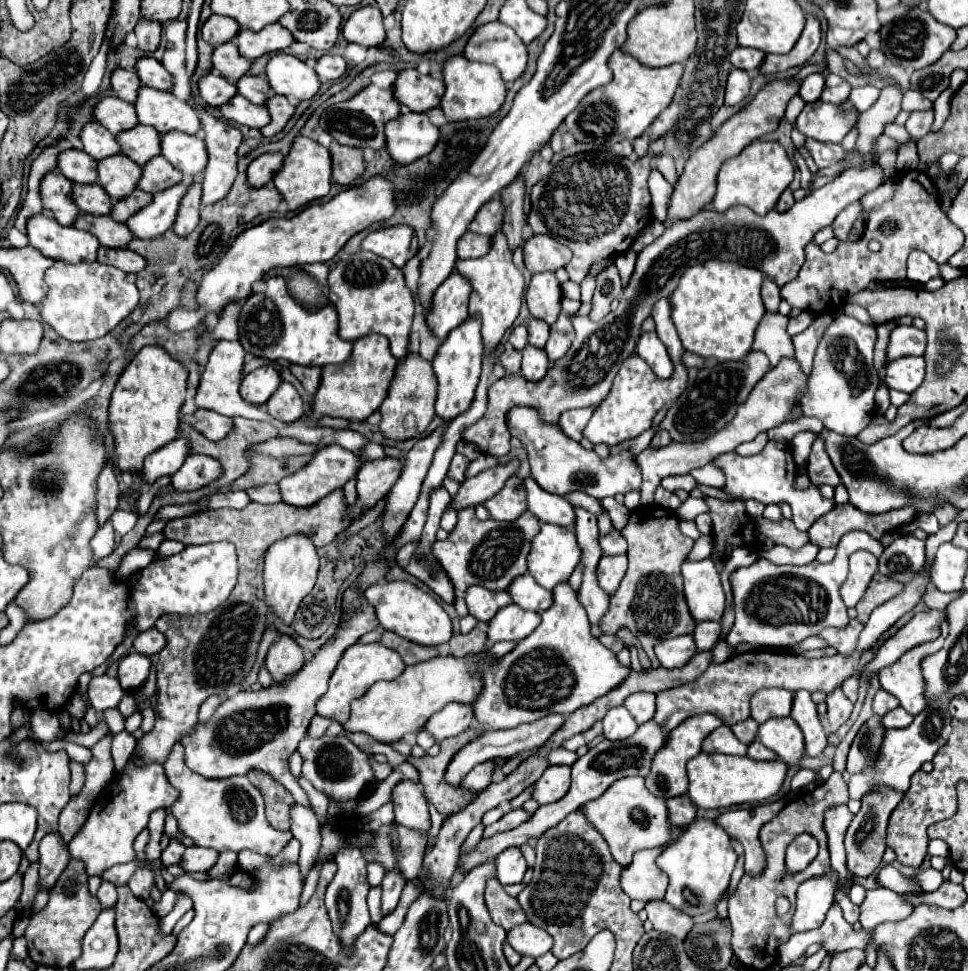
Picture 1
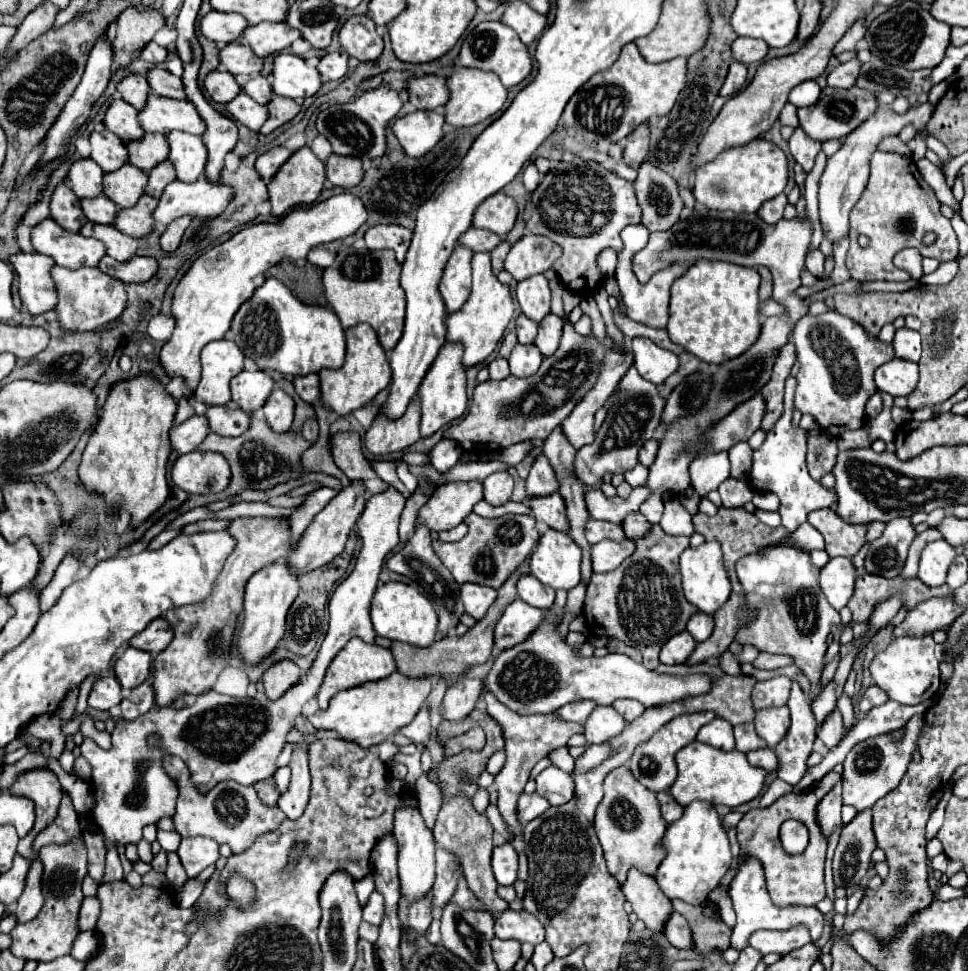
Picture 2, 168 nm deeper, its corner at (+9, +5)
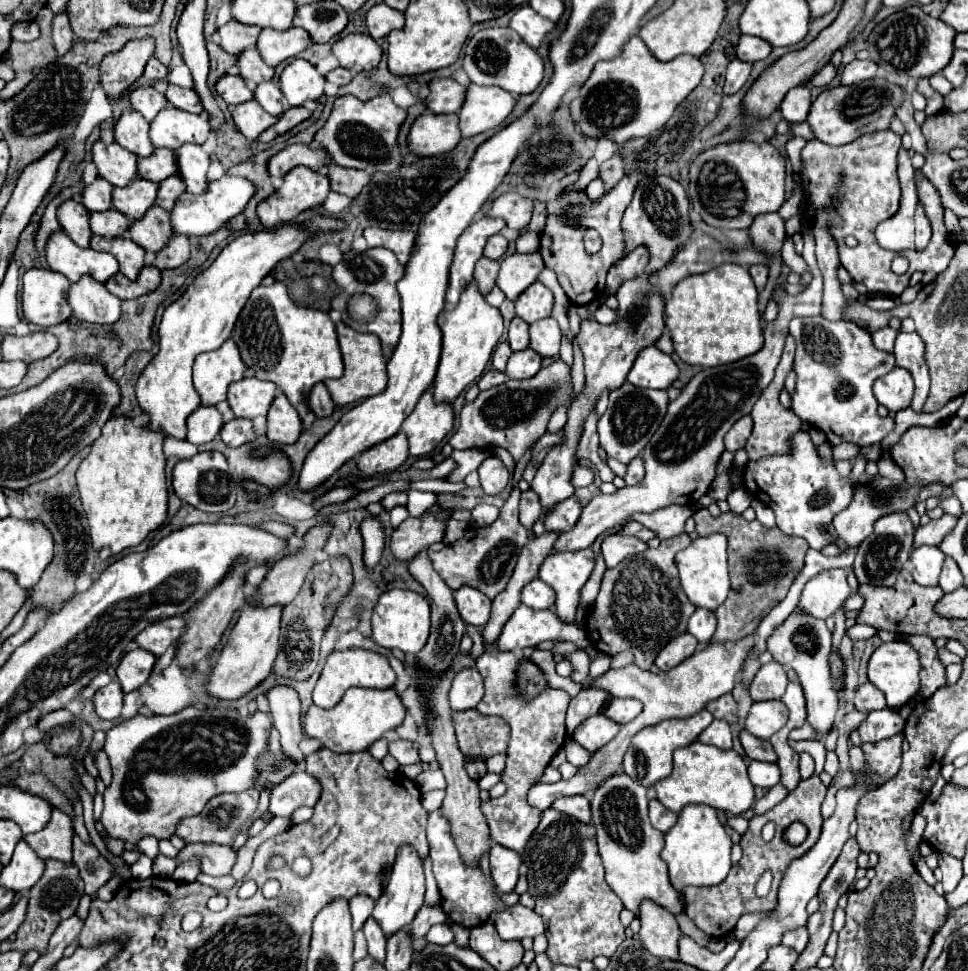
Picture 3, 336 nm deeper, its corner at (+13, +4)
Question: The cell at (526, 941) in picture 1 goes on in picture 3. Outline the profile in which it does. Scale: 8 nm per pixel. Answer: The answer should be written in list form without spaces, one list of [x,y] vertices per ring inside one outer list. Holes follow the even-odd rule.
[[[520,903],[500,911],[494,917],[494,927],[496,927],[498,935],[506,941],[536,937],[536,935],[544,933],[544,923],[542,923],[540,915],[536,915],[536,911],[520,905]]]

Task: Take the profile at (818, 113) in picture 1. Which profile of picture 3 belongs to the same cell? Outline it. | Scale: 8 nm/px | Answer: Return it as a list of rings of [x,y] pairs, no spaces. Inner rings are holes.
[[[874,77],[856,85],[840,85],[834,89],[822,91],[810,107],[808,123],[822,143],[828,145],[844,145],[852,143],[860,135],[890,129],[890,121],[896,117],[896,107],[902,105],[906,99],[904,89],[898,83],[890,83],[884,77]]]

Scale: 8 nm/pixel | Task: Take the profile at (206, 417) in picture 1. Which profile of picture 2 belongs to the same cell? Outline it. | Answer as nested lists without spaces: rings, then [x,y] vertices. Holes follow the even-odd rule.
[[[208,406],[206,414],[210,430],[220,436],[240,436],[248,424],[250,416],[244,410],[230,410],[226,406]]]

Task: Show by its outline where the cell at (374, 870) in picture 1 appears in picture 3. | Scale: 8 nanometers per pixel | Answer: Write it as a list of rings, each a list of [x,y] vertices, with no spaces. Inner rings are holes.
[[[356,895],[350,899],[350,915],[352,915],[352,929],[358,931],[364,927],[366,919],[370,917],[374,907],[374,899],[366,897],[366,895]]]

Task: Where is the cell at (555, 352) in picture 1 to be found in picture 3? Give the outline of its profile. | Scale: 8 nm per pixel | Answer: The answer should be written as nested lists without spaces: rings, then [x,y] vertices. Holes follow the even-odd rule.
[[[546,317],[530,325],[530,347],[542,357],[556,357],[560,351],[562,333],[556,319]]]

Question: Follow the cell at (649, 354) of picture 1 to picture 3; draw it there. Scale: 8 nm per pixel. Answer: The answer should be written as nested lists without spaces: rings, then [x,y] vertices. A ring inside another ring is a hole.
[[[654,345],[642,349],[630,369],[626,381],[636,387],[668,389],[678,379],[678,367],[670,355],[662,353]]]

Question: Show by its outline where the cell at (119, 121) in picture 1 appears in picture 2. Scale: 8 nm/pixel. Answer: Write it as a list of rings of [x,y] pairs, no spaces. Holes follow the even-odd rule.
[[[112,100],[104,114],[104,126],[124,142],[136,140],[144,134],[144,130],[140,128],[140,124],[136,120],[136,112],[138,110],[134,106],[130,106],[128,102]]]

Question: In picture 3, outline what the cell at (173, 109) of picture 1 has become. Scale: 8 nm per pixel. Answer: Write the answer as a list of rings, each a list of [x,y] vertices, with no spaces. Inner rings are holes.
[[[166,107],[150,123],[150,139],[154,147],[176,151],[184,143],[202,145],[210,135],[210,123],[202,115],[192,115],[176,107]]]

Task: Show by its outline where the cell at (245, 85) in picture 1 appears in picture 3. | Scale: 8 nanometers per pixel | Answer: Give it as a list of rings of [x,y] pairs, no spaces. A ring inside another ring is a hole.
[[[276,81],[260,83],[258,89],[254,91],[254,99],[274,117],[280,117],[288,109],[288,105],[284,103],[284,95],[282,95]]]

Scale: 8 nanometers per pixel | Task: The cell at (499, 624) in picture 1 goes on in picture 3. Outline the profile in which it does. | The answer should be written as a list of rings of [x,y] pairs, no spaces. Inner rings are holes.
[[[520,605],[504,625],[498,639],[498,649],[518,653],[520,649],[534,647],[542,641],[572,641],[580,649],[590,645],[586,631],[572,623],[560,621],[554,611],[534,611]]]

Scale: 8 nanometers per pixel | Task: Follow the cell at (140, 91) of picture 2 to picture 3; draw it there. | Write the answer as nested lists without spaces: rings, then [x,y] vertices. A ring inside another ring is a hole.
[[[138,87],[130,93],[130,103],[132,109],[138,111],[146,121],[152,121],[164,107],[168,107],[168,101],[164,95],[160,95],[152,87]]]

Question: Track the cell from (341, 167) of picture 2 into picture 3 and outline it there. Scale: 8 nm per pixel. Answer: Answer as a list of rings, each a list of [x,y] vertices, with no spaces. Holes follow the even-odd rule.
[[[336,163],[328,165],[328,177],[330,177],[330,187],[336,193],[348,195],[354,199],[360,195],[360,191],[370,183],[372,175],[368,171],[358,171],[358,169],[344,169]]]

